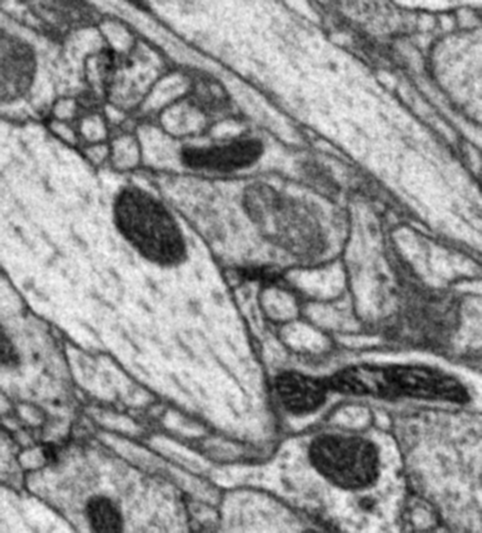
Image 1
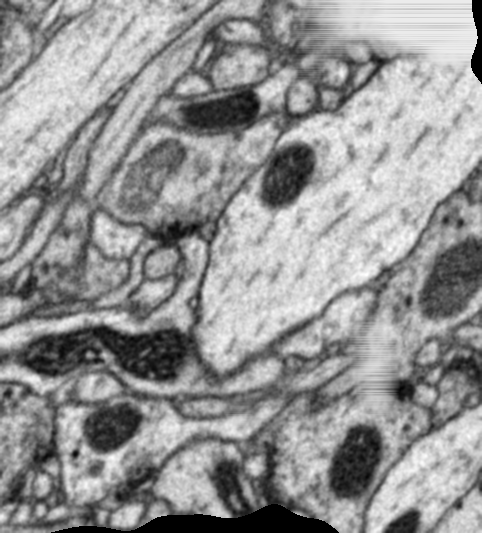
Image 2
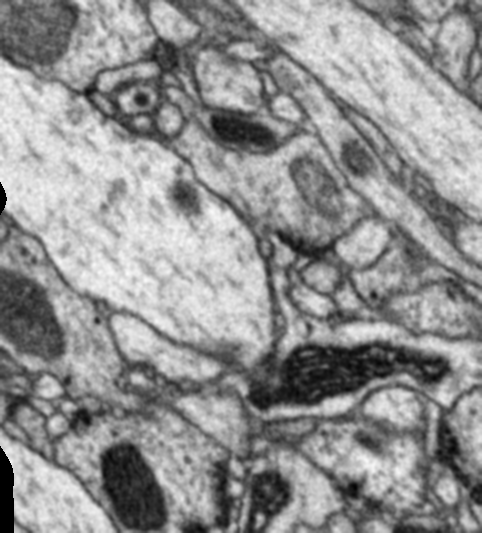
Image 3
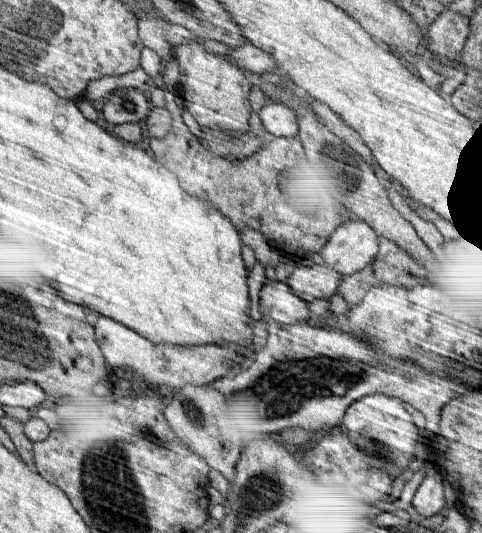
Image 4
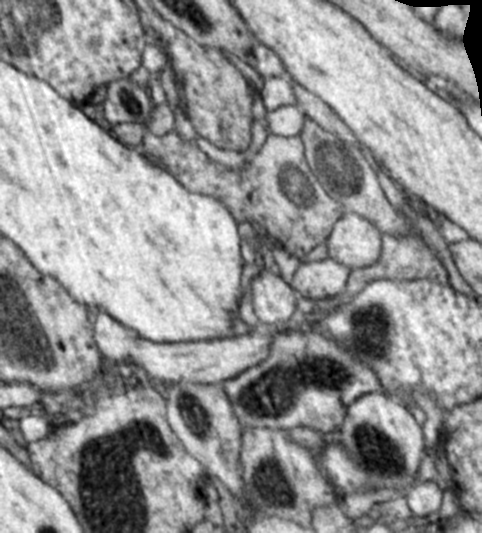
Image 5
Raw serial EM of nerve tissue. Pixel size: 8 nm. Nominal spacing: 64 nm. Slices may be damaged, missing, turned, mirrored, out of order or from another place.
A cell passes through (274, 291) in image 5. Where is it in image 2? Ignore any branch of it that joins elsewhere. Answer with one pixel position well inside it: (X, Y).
(152, 293)

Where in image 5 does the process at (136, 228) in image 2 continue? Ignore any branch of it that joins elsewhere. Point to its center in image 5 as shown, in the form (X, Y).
(355, 242)

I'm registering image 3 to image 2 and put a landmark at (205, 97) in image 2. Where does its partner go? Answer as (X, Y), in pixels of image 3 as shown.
(262, 116)

